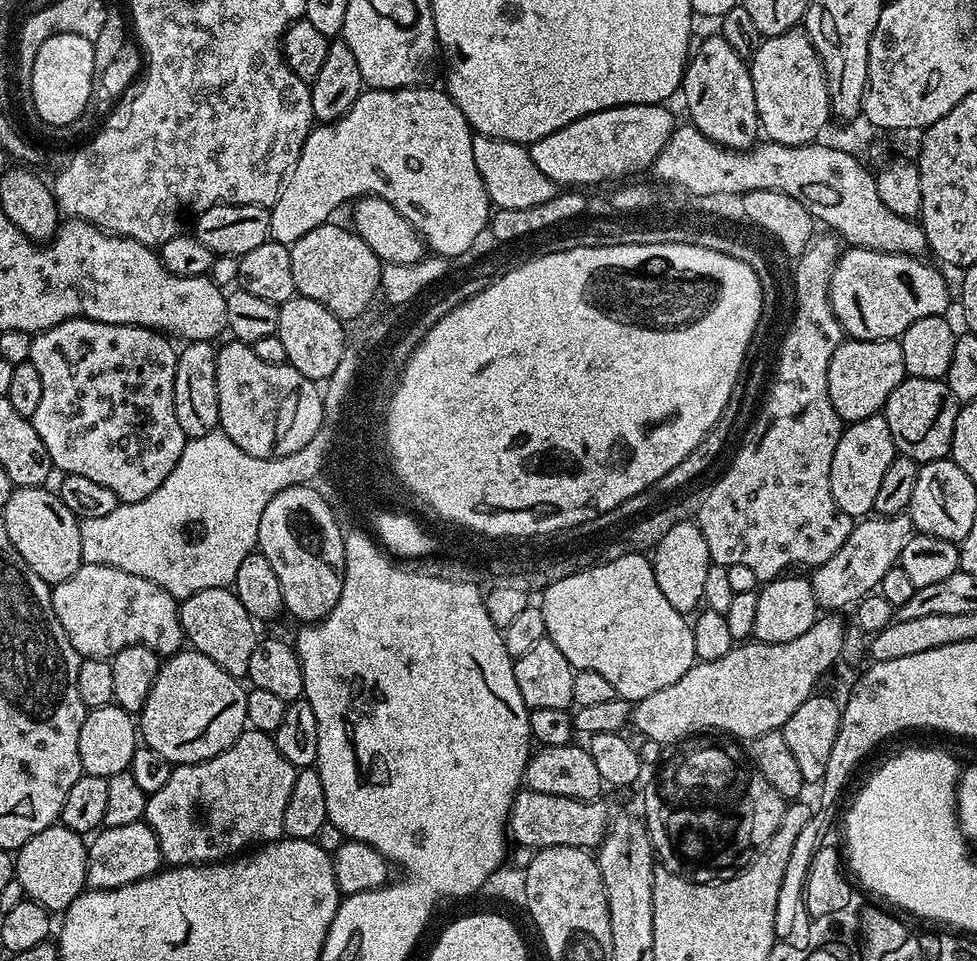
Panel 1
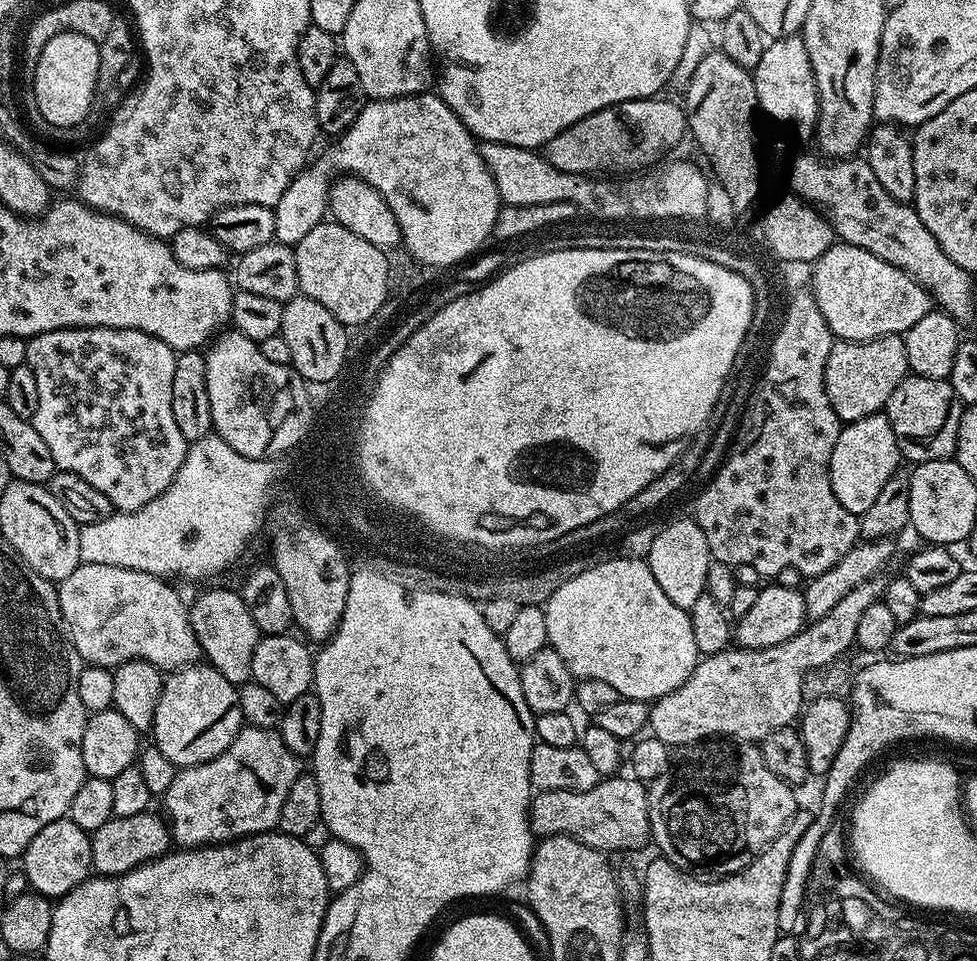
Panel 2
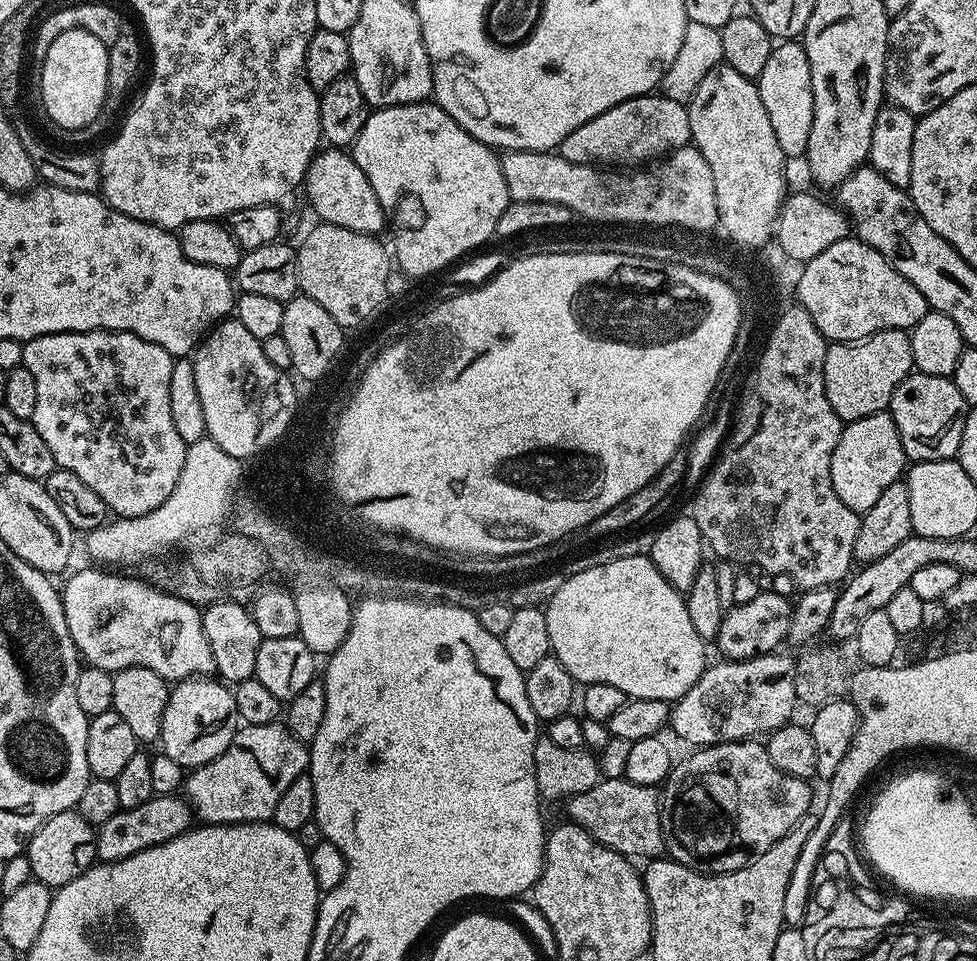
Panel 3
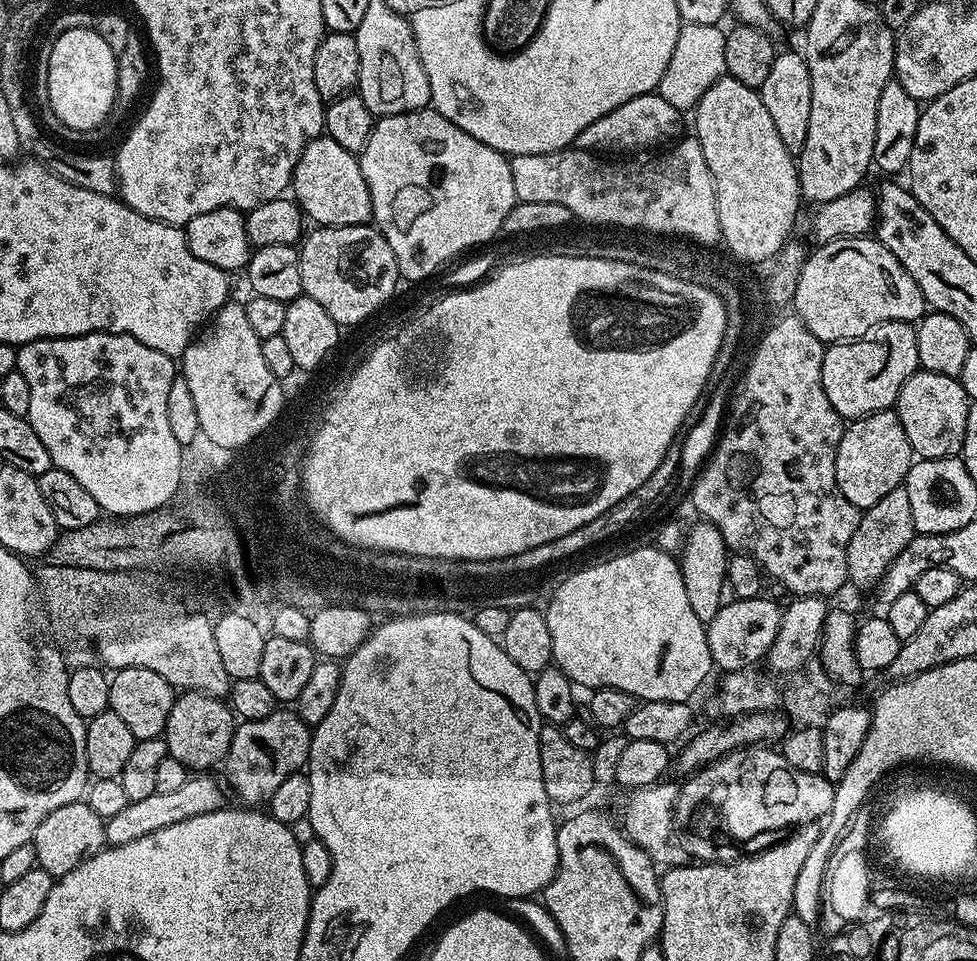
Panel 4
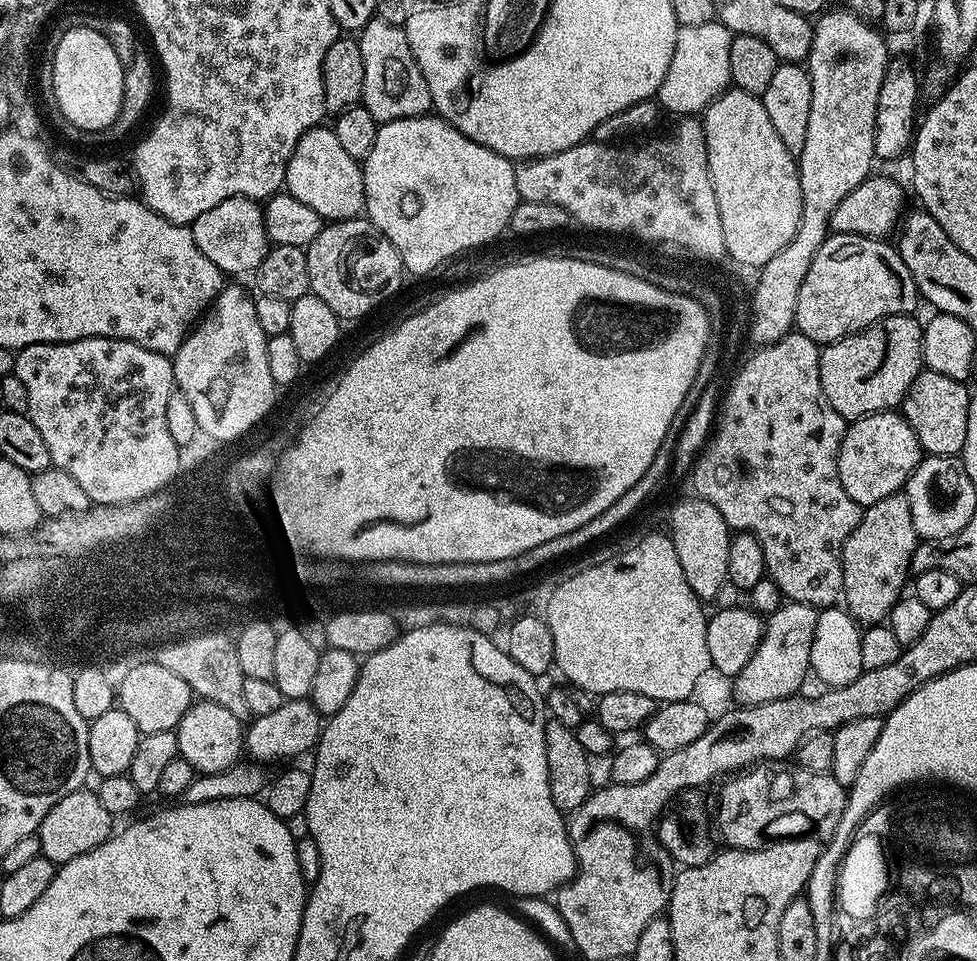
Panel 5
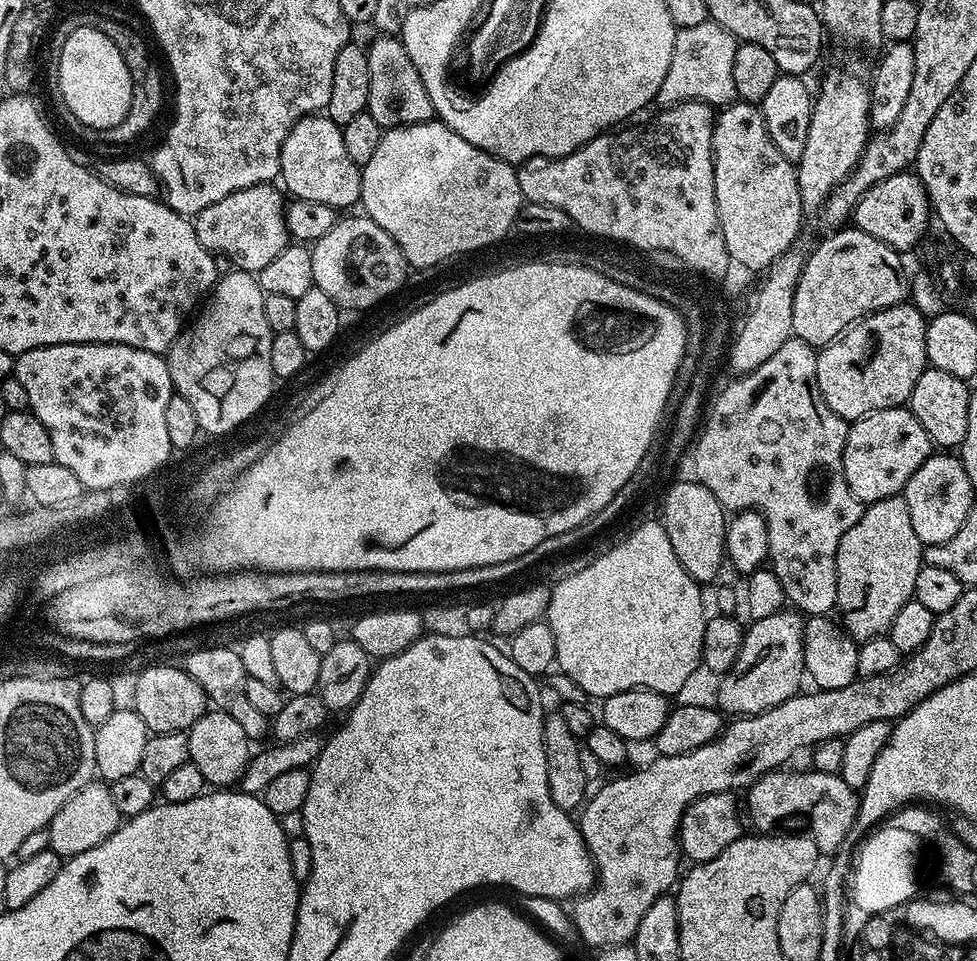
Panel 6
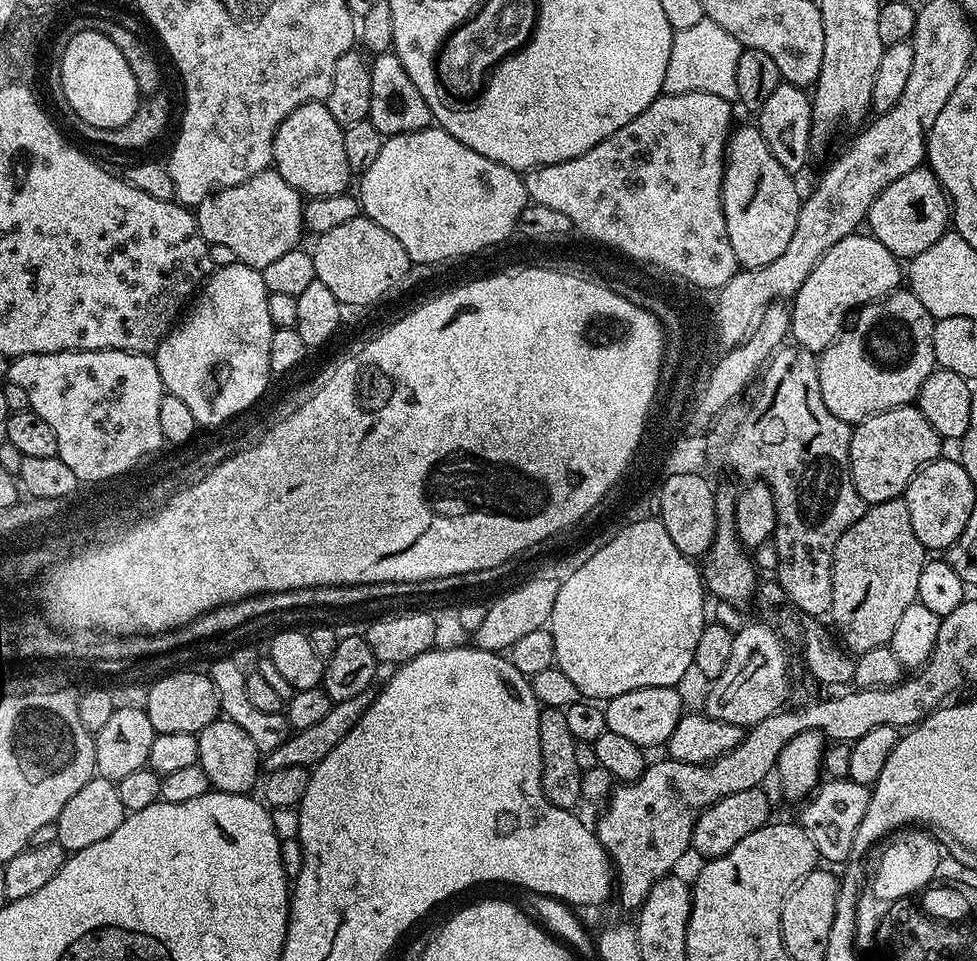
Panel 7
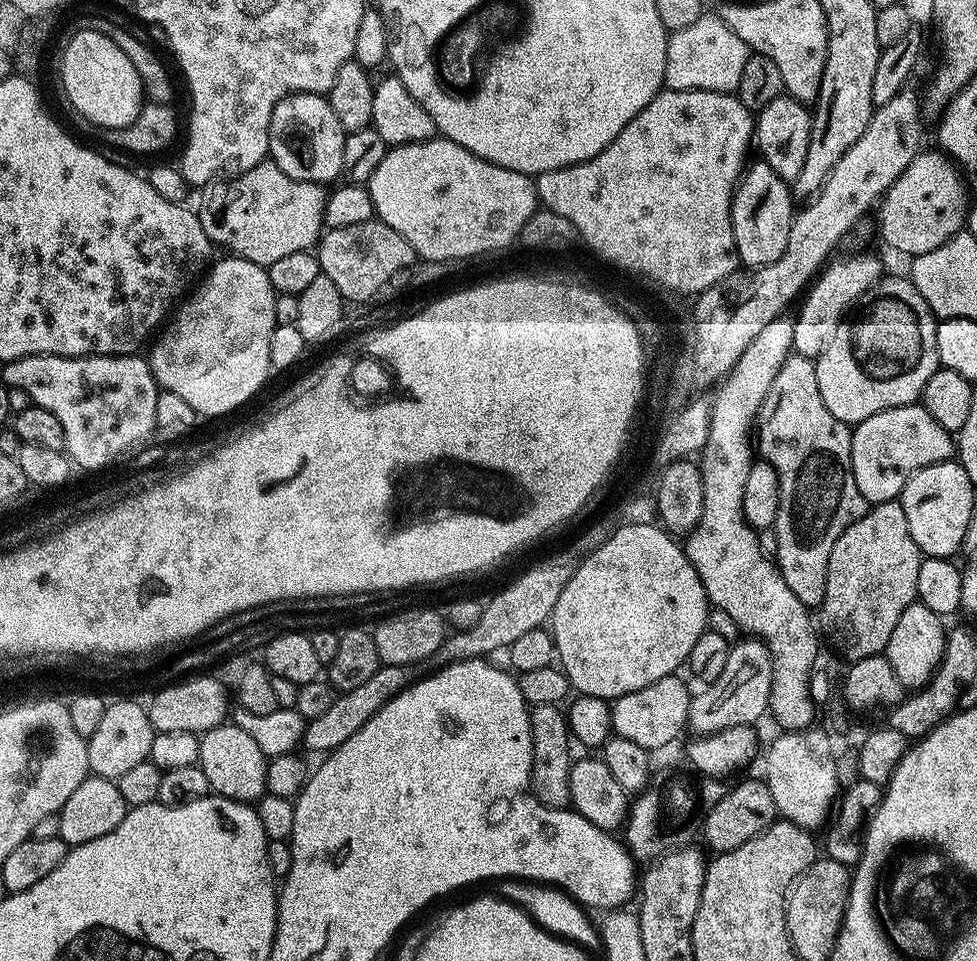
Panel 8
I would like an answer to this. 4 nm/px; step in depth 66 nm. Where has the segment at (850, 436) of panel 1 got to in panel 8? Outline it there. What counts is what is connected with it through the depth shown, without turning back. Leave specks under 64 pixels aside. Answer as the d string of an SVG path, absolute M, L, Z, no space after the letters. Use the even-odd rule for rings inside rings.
M919 402L882 410L852 428L854 482L870 506L897 499L913 472L953 456L953 433L938 426Z

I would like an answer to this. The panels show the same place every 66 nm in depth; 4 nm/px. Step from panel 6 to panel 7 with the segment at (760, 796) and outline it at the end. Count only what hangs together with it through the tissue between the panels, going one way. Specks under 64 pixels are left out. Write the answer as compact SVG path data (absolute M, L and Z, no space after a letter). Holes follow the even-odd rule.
M825 779L823 783L808 796L805 808L801 810L798 823L808 837L814 842L818 850L823 850L822 856L829 860L827 863L840 864L852 855L852 843L854 834L858 834L858 826L862 823L862 817L866 814L866 808L870 806L872 797L869 785L859 784L853 780Z

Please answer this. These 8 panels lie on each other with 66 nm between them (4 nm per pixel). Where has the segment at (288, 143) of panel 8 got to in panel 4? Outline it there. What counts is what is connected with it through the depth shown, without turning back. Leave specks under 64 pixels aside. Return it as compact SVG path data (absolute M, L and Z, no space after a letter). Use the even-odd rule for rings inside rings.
M327 134L309 142L294 166L291 191L301 212L313 225L325 228L358 226L372 220L372 199L360 161L350 150L342 150Z

